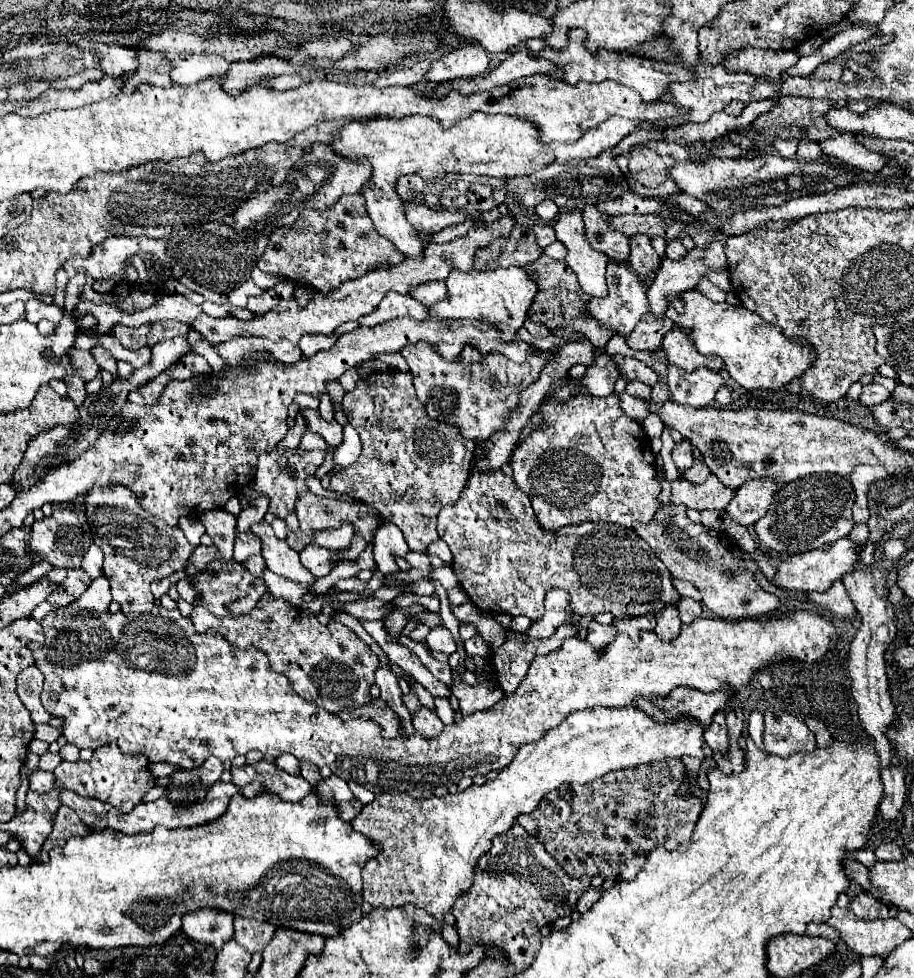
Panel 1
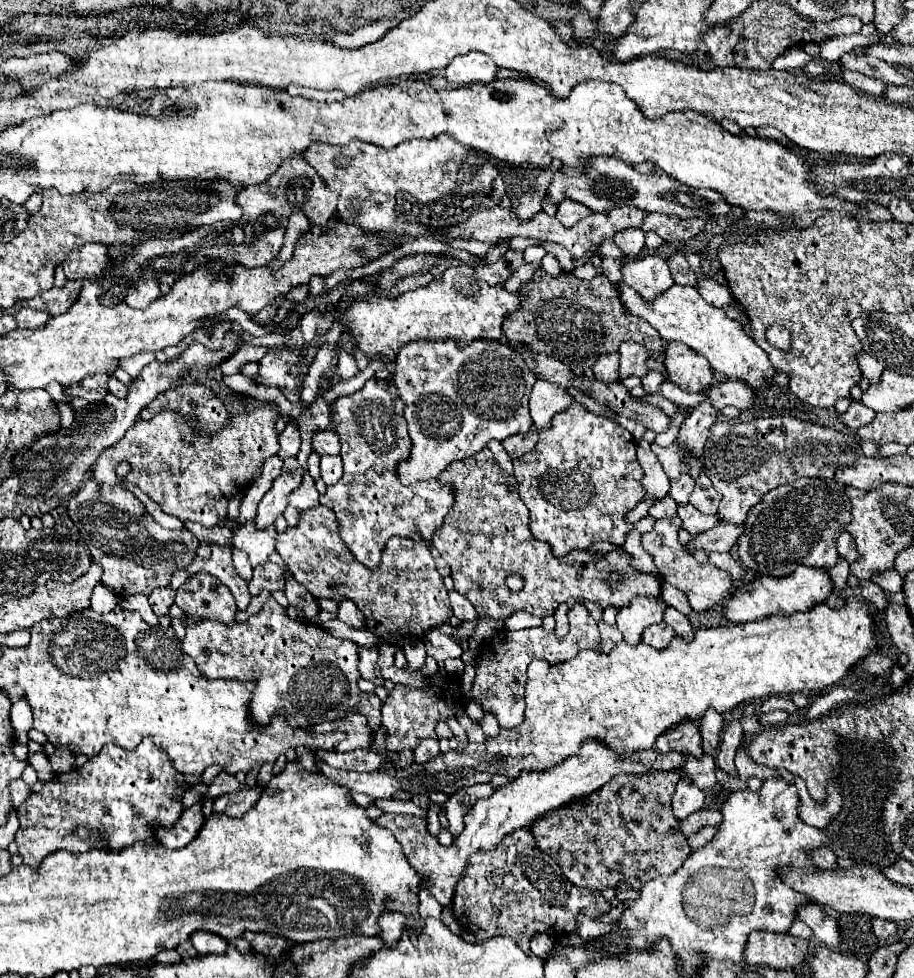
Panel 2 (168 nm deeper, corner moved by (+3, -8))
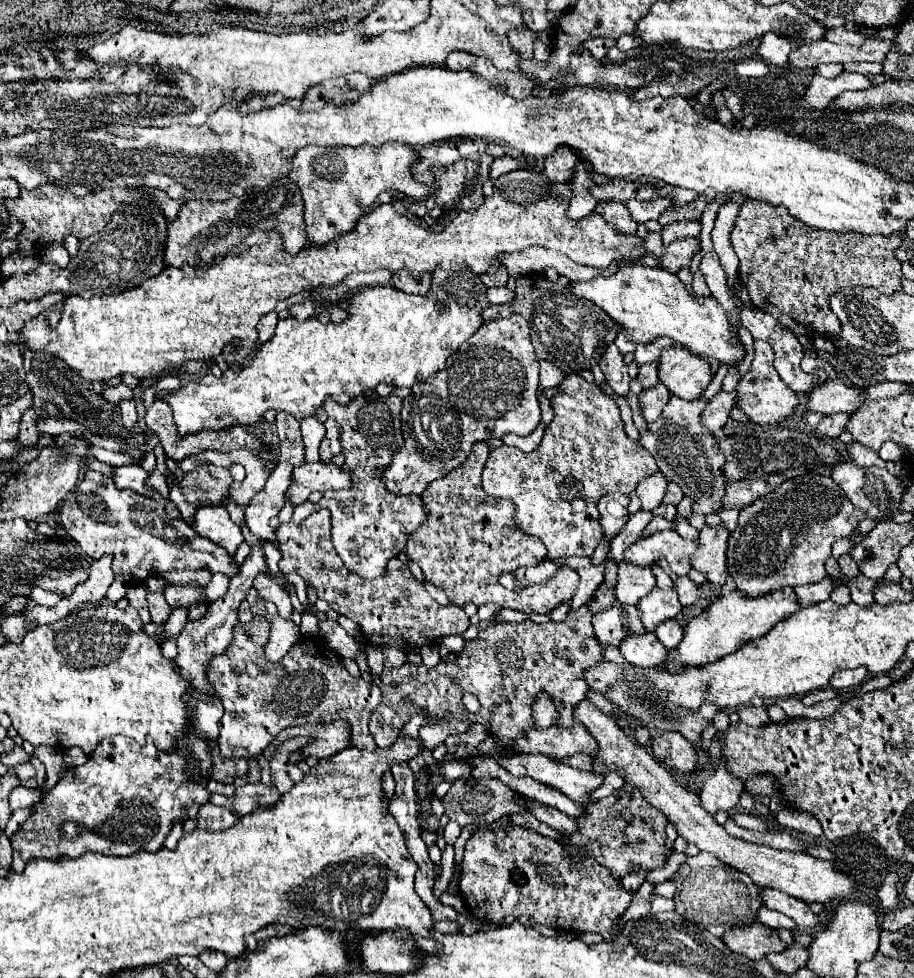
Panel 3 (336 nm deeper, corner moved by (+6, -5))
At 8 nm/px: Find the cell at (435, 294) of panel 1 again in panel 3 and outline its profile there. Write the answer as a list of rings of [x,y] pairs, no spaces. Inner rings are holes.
[[[396,271],[392,275],[392,283],[394,287],[406,291],[406,293],[414,293],[414,295],[424,295],[430,287],[430,275],[422,275],[422,279],[414,279],[410,275],[410,271]]]

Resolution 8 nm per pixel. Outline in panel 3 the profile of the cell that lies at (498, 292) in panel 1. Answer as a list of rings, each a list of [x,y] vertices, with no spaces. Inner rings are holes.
[[[444,269],[434,271],[434,273],[432,273],[432,285],[430,285],[430,291],[428,291],[426,295],[408,295],[408,293],[404,293],[404,291],[392,287],[392,285],[366,287],[366,289],[362,289],[362,291],[358,291],[358,293],[352,293],[352,295],[348,297],[348,305],[346,305],[348,317],[346,317],[342,323],[330,321],[330,323],[322,325],[320,319],[316,319],[316,317],[310,317],[310,319],[306,319],[306,321],[296,321],[296,319],[290,315],[288,319],[278,321],[276,333],[272,335],[270,341],[266,341],[266,343],[260,345],[260,351],[254,355],[254,359],[250,361],[250,365],[242,367],[240,371],[228,369],[228,371],[222,373],[220,379],[214,377],[212,373],[210,373],[210,375],[204,375],[204,377],[200,377],[198,381],[192,381],[192,383],[188,383],[188,385],[184,385],[184,387],[180,387],[180,389],[176,389],[176,391],[164,395],[164,399],[170,403],[170,407],[172,407],[172,411],[174,411],[174,423],[176,423],[176,427],[178,427],[178,433],[180,433],[180,435],[196,433],[196,431],[202,431],[202,429],[214,429],[214,431],[218,431],[218,429],[224,429],[224,427],[236,425],[236,423],[238,423],[238,425],[252,425],[252,423],[256,423],[268,409],[288,411],[288,413],[292,413],[292,415],[300,421],[300,419],[304,419],[304,417],[314,415],[316,409],[324,403],[324,399],[326,399],[328,395],[332,395],[334,401],[346,405],[354,395],[360,395],[360,393],[366,391],[366,389],[374,389],[380,381],[386,381],[386,383],[392,383],[392,385],[398,385],[398,387],[412,387],[416,381],[424,381],[426,377],[438,373],[438,371],[446,365],[448,355],[450,355],[452,351],[456,351],[468,337],[472,337],[472,335],[484,325],[484,323],[482,323],[482,311],[484,311],[486,307],[488,307],[486,285],[484,285],[484,283],[480,281],[480,277],[474,275],[472,271],[444,271]]]

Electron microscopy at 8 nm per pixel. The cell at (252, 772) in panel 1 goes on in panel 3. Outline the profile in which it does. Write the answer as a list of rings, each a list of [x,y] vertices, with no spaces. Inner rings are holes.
[[[210,803],[202,805],[198,811],[198,827],[206,831],[222,831],[236,823],[236,815],[226,807],[214,807]]]

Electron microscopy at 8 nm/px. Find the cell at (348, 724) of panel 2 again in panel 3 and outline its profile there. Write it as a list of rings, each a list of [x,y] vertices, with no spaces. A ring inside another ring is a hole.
[[[336,719],[334,723],[320,723],[320,725],[302,725],[302,727],[288,727],[286,731],[282,731],[278,735],[278,741],[270,743],[270,747],[266,747],[264,751],[264,757],[270,759],[272,757],[272,751],[276,749],[276,745],[280,741],[286,741],[290,737],[298,737],[298,735],[304,735],[304,737],[310,737],[312,741],[302,747],[302,755],[314,755],[316,759],[322,759],[322,757],[330,757],[346,747],[350,747],[350,725],[342,719]]]

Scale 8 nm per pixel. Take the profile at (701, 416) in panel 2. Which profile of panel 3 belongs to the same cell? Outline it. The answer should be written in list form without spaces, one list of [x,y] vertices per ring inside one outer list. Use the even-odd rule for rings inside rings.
[[[720,391],[708,401],[708,405],[702,411],[702,425],[706,427],[706,431],[716,435],[722,429],[722,425],[730,415],[730,409],[734,407],[734,399],[736,399],[734,391],[732,393]]]

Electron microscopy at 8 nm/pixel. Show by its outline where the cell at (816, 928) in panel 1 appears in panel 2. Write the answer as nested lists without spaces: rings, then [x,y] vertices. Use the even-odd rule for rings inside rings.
[[[795,920],[787,932],[789,932],[791,936],[795,936],[795,938],[803,938],[803,940],[809,940],[809,938],[813,936],[813,932],[811,932],[801,920]]]

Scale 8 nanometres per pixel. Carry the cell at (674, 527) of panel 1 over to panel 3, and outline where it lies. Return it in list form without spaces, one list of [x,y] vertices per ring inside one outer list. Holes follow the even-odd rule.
[[[674,573],[670,577],[676,583],[676,591],[678,591],[678,597],[680,597],[682,605],[692,605],[702,597],[702,585],[696,585],[688,577],[678,577]]]

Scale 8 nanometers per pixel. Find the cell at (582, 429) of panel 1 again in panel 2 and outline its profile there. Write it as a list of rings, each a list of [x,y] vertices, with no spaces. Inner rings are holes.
[[[573,402],[563,412],[555,414],[551,428],[539,432],[539,442],[533,452],[511,458],[513,476],[519,484],[519,496],[529,508],[529,530],[537,540],[551,546],[555,558],[563,558],[573,550],[587,550],[593,542],[605,540],[623,546],[631,526],[623,520],[625,514],[641,502],[643,468],[635,456],[633,436],[615,420],[589,412],[583,404]]]

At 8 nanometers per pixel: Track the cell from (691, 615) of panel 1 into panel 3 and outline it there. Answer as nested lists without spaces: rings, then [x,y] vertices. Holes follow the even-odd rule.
[[[666,619],[664,623],[660,623],[656,627],[656,637],[664,643],[664,647],[668,649],[674,649],[678,647],[678,643],[682,641],[682,635],[684,635],[684,629],[682,625],[676,621],[676,619]]]

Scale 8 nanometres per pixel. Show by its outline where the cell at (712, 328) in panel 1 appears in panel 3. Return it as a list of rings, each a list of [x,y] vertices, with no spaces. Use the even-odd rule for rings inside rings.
[[[624,265],[612,277],[594,277],[588,283],[572,283],[572,291],[574,295],[586,297],[602,307],[620,325],[622,331],[614,341],[620,353],[630,353],[638,343],[646,343],[656,337],[670,337],[702,359],[714,359],[728,367],[740,363],[746,355],[742,341],[732,335],[728,313],[718,299],[694,295],[666,269]]]

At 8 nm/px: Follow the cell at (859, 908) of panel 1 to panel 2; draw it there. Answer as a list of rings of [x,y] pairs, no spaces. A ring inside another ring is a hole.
[[[875,918],[873,922],[873,934],[877,936],[877,938],[889,938],[891,934],[895,934],[895,930],[897,930],[897,924],[893,922],[893,920],[881,920],[881,918]]]

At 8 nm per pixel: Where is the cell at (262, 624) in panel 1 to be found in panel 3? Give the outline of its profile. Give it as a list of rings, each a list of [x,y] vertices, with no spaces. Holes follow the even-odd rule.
[[[256,615],[248,623],[236,623],[234,625],[234,639],[226,653],[214,655],[210,659],[206,671],[210,685],[214,687],[216,695],[222,699],[224,715],[220,719],[220,735],[218,735],[218,747],[224,757],[256,757],[260,755],[274,739],[276,735],[292,725],[304,725],[304,723],[330,723],[334,719],[346,719],[352,727],[352,743],[358,741],[358,749],[374,751],[378,745],[374,743],[374,737],[368,731],[368,719],[372,711],[380,705],[380,689],[376,685],[366,683],[364,679],[352,677],[342,661],[326,647],[322,641],[314,641],[310,637],[300,639],[278,663],[270,663],[264,657],[264,639],[268,639],[270,633],[270,621],[264,615]]]

